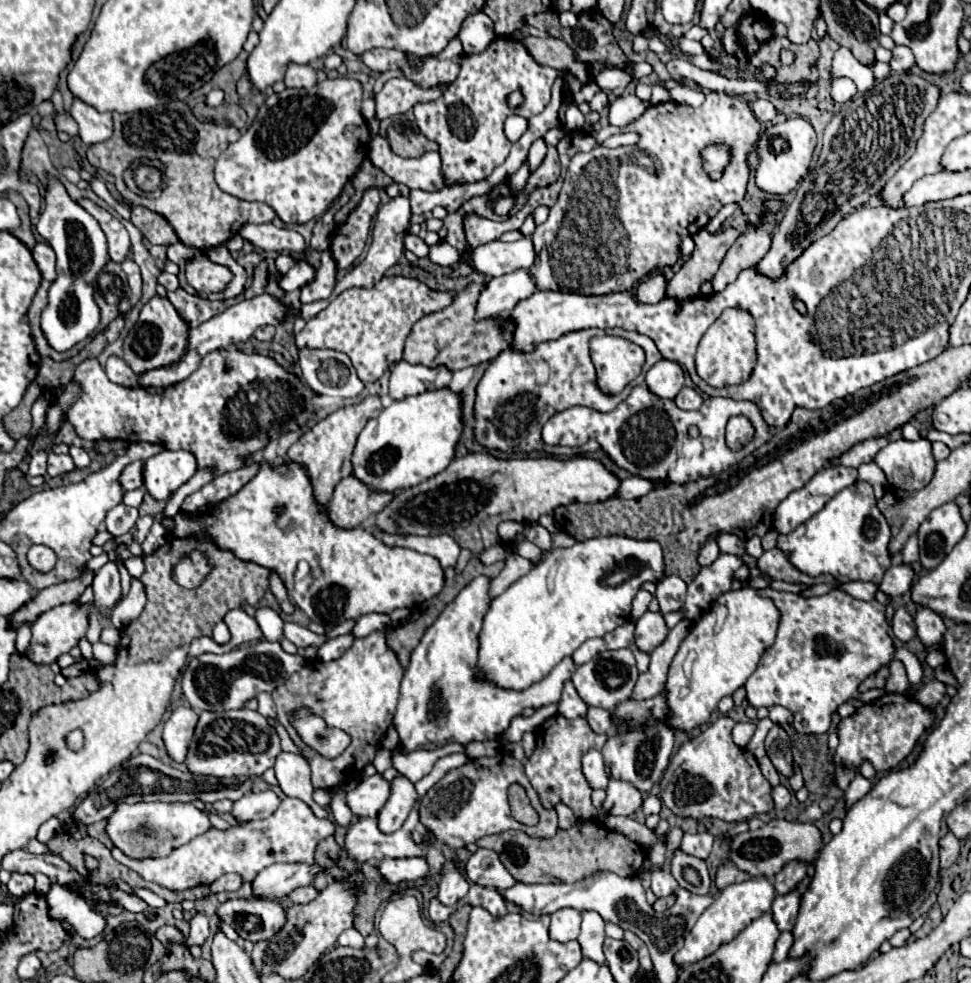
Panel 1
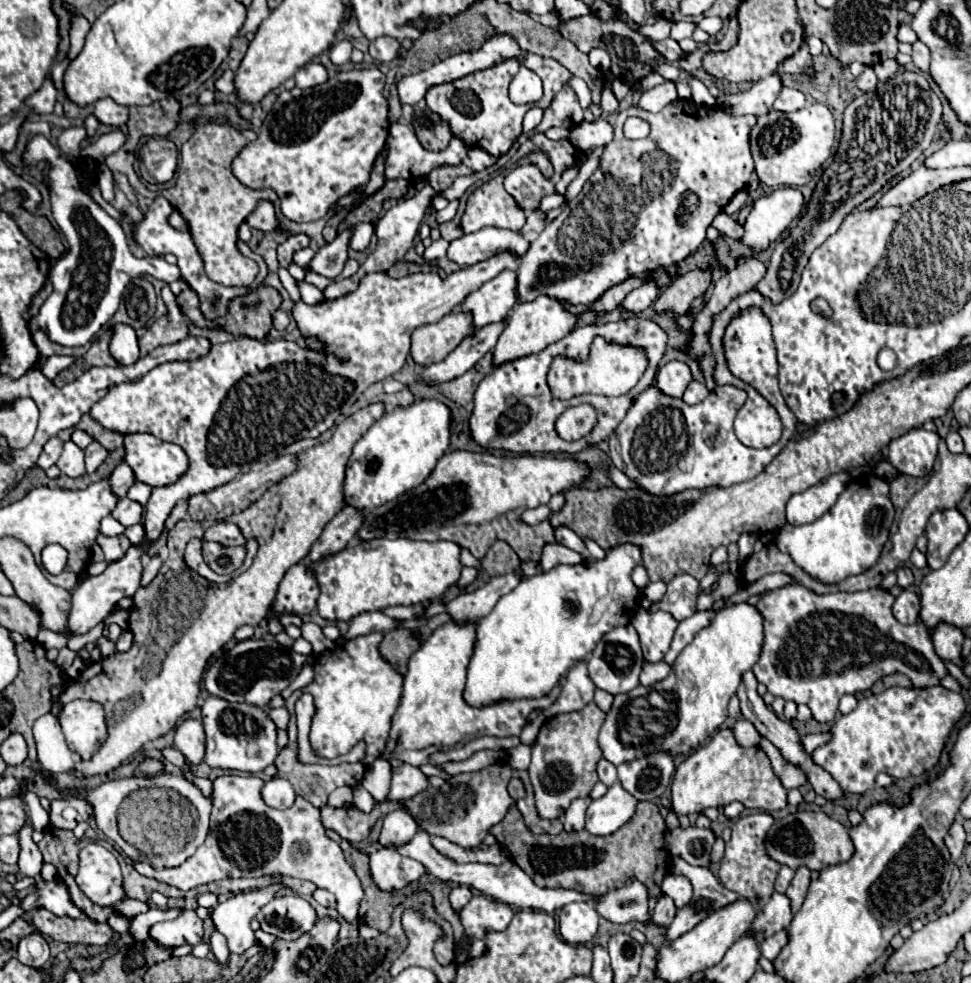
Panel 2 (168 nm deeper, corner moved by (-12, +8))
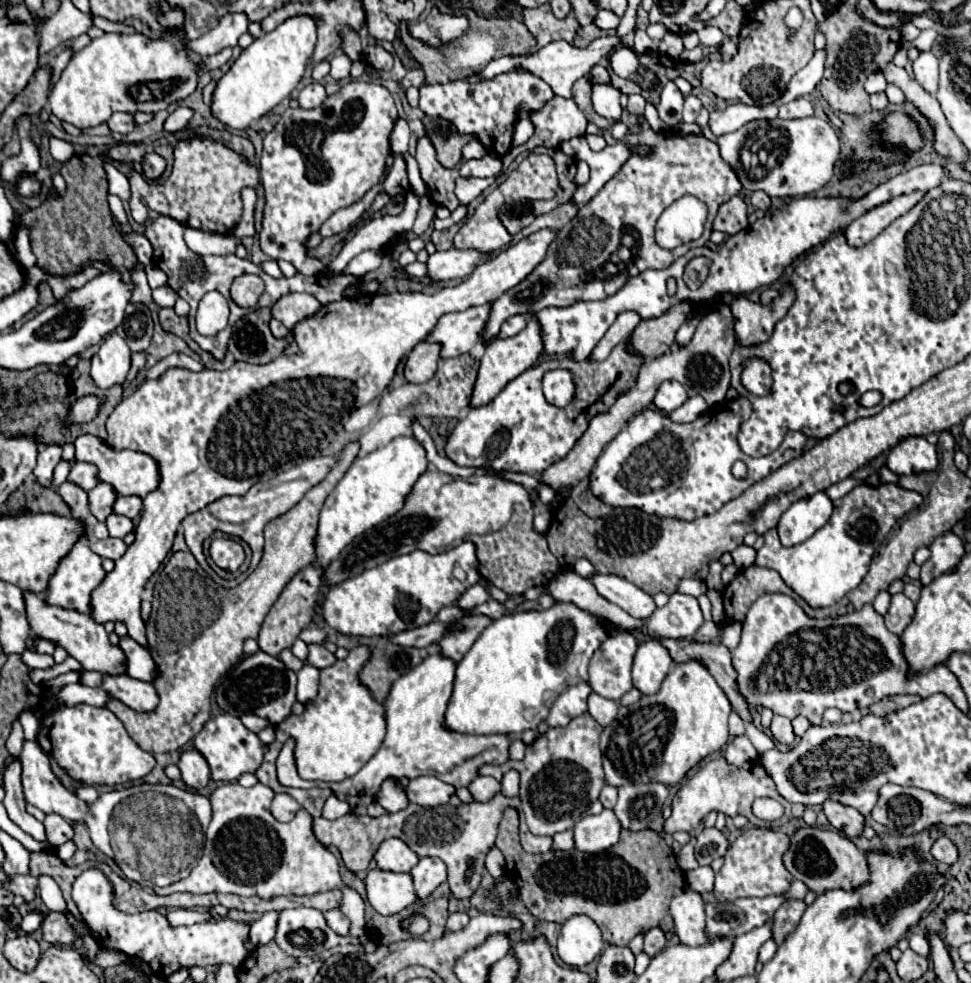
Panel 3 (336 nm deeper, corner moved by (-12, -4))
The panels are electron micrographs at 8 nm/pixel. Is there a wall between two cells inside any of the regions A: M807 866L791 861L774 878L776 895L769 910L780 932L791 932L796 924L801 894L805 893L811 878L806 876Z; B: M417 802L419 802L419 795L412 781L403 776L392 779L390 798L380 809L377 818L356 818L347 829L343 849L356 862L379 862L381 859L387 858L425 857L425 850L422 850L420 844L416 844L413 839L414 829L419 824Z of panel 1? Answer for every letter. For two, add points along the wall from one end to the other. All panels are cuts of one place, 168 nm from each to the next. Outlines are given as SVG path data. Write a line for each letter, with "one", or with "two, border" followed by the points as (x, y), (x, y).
A: two, border (806, 878), (793, 891), (785, 895), (777, 894)
B: two, border (415, 807), (410, 811), (403, 825), (390, 833), (381, 832), (377, 828), (377, 818)

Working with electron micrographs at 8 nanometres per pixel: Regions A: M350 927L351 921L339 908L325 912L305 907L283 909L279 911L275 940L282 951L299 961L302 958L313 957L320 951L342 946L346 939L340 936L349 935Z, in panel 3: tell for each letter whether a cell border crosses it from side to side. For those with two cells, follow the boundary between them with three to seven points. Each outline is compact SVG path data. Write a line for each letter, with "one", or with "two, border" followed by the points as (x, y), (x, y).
A: two, border (324, 912), (323, 917), (329, 927), (340, 935)

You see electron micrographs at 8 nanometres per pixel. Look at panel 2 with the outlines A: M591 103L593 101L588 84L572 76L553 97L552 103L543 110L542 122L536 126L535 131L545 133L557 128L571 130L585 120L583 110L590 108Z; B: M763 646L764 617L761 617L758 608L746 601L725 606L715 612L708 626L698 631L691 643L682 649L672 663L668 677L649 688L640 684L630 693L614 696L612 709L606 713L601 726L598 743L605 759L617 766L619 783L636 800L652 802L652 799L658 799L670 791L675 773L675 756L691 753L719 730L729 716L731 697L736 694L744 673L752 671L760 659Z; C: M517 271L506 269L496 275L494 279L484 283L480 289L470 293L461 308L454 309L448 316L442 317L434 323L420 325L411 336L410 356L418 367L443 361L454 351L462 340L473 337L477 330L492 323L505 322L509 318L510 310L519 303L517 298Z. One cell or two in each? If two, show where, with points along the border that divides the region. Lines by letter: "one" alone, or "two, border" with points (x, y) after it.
A: two, border (567, 83), (575, 92), (578, 103), (583, 109)
B: two, border (674, 756), (667, 750), (656, 749), (647, 755), (624, 761), (617, 766)
C: two, border (461, 308), (471, 313), (472, 324), (476, 330)

